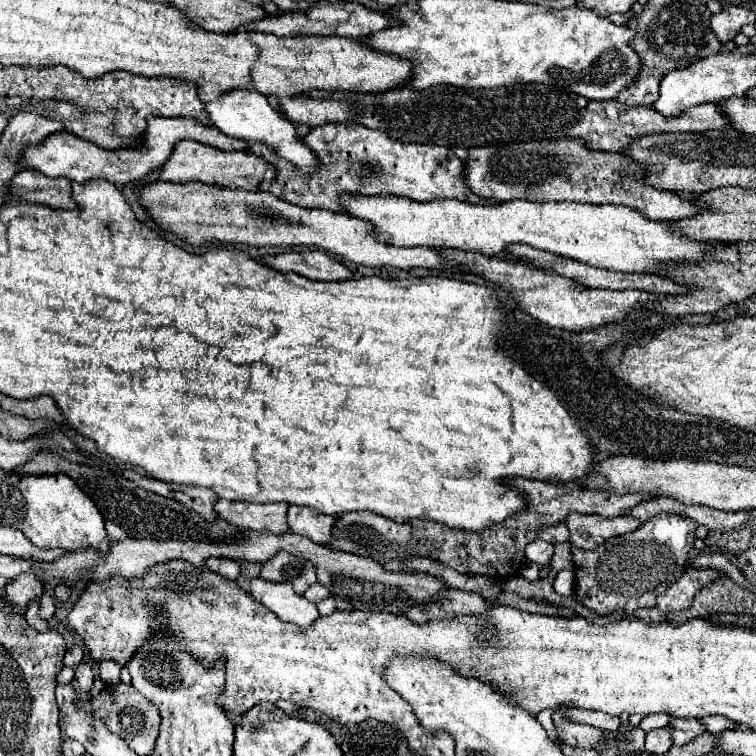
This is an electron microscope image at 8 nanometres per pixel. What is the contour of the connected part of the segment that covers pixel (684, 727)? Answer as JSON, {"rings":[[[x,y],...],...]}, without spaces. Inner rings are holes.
{"rings":[[[674,718],[670,722],[670,726],[672,726],[676,746],[682,746],[682,744],[690,742],[692,738],[696,738],[698,734],[706,732],[706,726],[696,718]]]}

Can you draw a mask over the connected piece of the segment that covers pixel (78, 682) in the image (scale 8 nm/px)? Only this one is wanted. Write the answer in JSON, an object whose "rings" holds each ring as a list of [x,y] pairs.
{"rings":[[[82,662],[74,674],[74,680],[72,680],[72,686],[78,690],[78,692],[90,692],[92,688],[92,682],[94,682],[94,672],[90,668],[90,664]]]}

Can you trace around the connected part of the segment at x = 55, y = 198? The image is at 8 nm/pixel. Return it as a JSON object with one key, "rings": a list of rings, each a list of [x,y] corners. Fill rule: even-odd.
{"rings":[[[22,168],[8,184],[8,192],[20,200],[32,204],[46,204],[52,208],[74,210],[76,202],[72,200],[70,180],[66,178],[48,178],[38,170]]]}

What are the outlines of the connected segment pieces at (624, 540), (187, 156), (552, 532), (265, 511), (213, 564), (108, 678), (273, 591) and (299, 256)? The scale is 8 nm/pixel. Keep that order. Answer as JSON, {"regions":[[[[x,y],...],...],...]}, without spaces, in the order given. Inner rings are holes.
{"regions":[[[[650,518],[634,532],[610,538],[602,546],[598,546],[596,550],[582,550],[582,548],[572,546],[574,578],[576,578],[574,600],[598,616],[608,616],[614,610],[624,610],[626,614],[632,614],[638,608],[656,606],[656,598],[660,594],[664,594],[684,574],[688,552],[694,546],[694,530],[696,530],[696,524],[690,522],[688,518],[678,518],[678,522]]],[[[180,140],[174,144],[174,150],[170,154],[170,158],[164,162],[164,166],[158,170],[158,176],[162,180],[170,180],[170,182],[204,182],[204,184],[216,184],[216,186],[228,186],[230,182],[244,178],[250,186],[258,186],[262,180],[270,180],[274,178],[276,170],[274,166],[266,164],[266,160],[258,158],[252,152],[224,152],[194,140]]],[[[564,522],[554,524],[554,526],[542,526],[542,528],[538,530],[538,538],[540,538],[540,540],[546,540],[546,542],[550,542],[550,544],[566,542],[568,536],[570,536],[570,532],[568,532],[568,528],[566,528]]],[[[218,500],[214,504],[214,510],[220,518],[226,522],[238,526],[238,528],[250,528],[258,532],[272,532],[272,534],[286,534],[290,532],[290,526],[286,522],[288,512],[286,502],[274,502],[274,504],[246,504],[246,502],[230,502],[230,500]]],[[[210,558],[206,560],[206,566],[214,570],[216,574],[222,574],[224,578],[230,578],[230,580],[236,580],[240,576],[240,564],[230,558]]],[[[100,662],[100,680],[106,684],[106,686],[114,686],[120,682],[120,666],[116,662]]],[[[252,578],[248,590],[254,598],[258,598],[258,602],[268,606],[272,612],[278,614],[278,618],[286,622],[310,626],[320,616],[316,604],[308,602],[304,596],[298,596],[290,584],[274,584],[262,578]]],[[[304,250],[304,252],[288,252],[278,256],[266,256],[264,264],[272,266],[278,272],[296,272],[310,280],[322,282],[340,282],[350,280],[352,272],[340,260],[334,260],[324,250]]]]}

